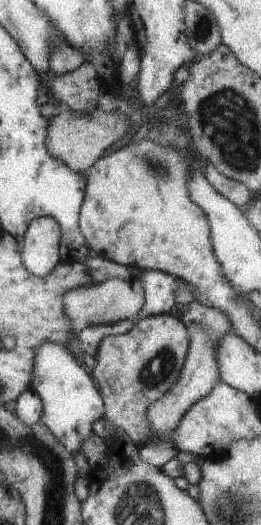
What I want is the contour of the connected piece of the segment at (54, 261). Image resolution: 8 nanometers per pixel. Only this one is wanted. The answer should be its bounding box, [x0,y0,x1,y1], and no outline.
[19,217,60,276]

